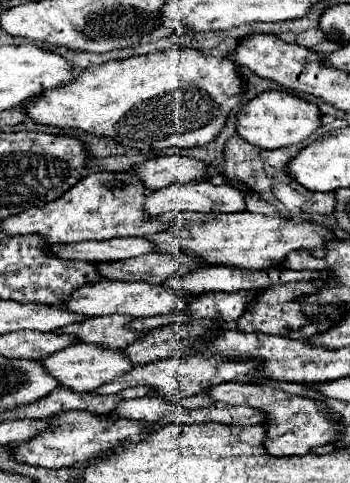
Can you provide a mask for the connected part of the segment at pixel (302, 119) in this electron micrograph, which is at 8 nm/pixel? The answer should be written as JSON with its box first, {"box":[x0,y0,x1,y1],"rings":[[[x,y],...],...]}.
{"box":[235,90,321,150],"rings":[[[269,90],[269,92],[261,92],[259,96],[255,96],[253,100],[249,100],[237,114],[237,122],[235,122],[235,128],[237,128],[237,134],[253,144],[253,146],[259,146],[259,148],[265,148],[265,150],[275,150],[275,148],[281,148],[281,146],[289,146],[289,144],[299,144],[303,142],[305,138],[309,138],[317,128],[321,126],[321,112],[315,104],[309,104],[289,92],[275,92],[275,90]]]}

